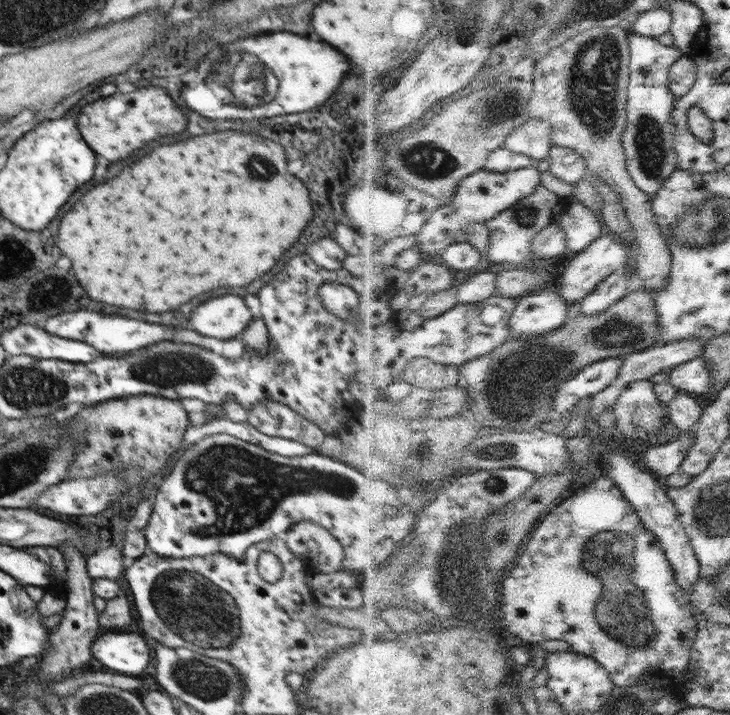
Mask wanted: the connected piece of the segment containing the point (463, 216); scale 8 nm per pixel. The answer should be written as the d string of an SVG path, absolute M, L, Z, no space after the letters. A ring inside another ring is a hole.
M529 166L520 170L506 173L483 168L462 181L452 204L440 206L434 216L422 226L418 233L420 251L430 254L443 254L452 243L456 243L456 236L465 232L466 228L477 222L488 222L496 218L505 210L517 205L523 198L536 194L543 184L543 172L537 166Z

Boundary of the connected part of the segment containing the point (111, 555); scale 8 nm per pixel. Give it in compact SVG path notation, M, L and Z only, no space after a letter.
M109 546L98 550L87 557L87 573L92 580L96 578L106 578L112 581L124 574L124 562L122 561L122 551L120 546Z

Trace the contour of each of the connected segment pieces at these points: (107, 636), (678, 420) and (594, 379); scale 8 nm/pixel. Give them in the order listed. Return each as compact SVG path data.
M107 630L97 635L90 650L98 660L122 674L140 675L150 662L151 643L148 638L130 631L113 633Z
M680 390L669 406L669 413L672 421L683 432L695 432L706 409L699 399L694 398L689 392Z
M622 356L599 360L560 385L559 393L555 394L556 416L575 410L580 400L584 401L606 390L619 377L624 361L625 357Z

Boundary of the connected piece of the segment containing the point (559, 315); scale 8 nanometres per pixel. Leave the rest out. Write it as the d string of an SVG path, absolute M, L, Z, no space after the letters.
M548 285L542 290L519 298L511 318L515 336L528 338L562 328L568 321L569 302L562 296L561 286Z

